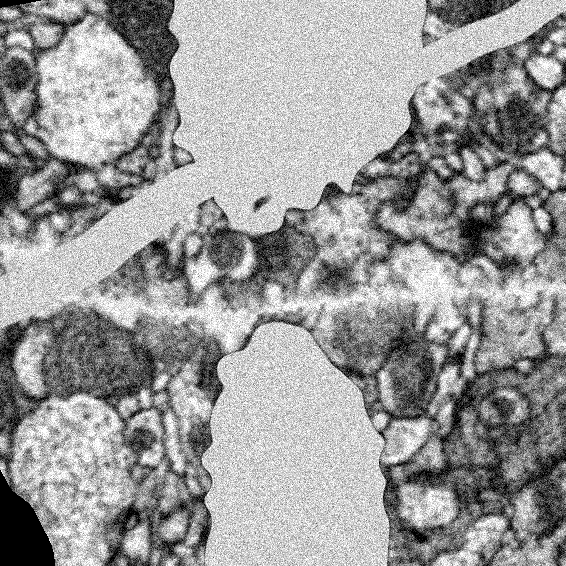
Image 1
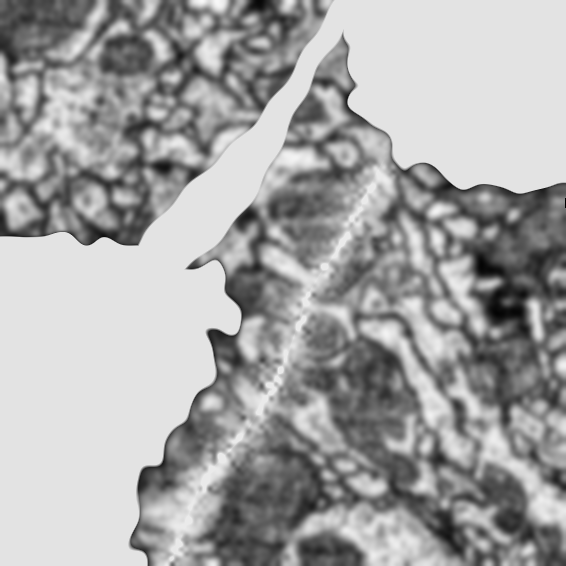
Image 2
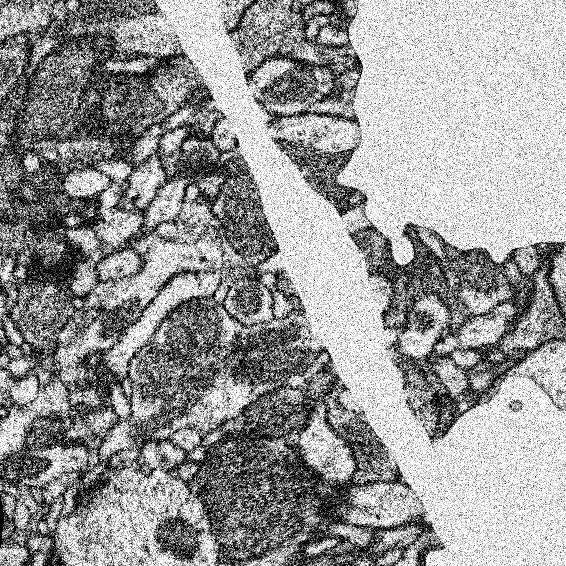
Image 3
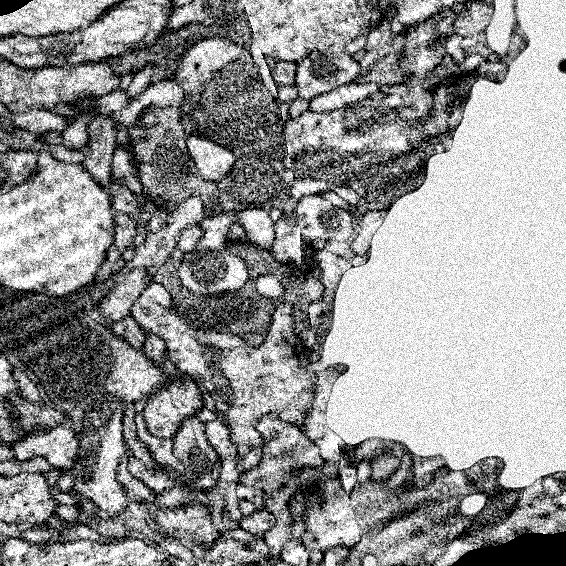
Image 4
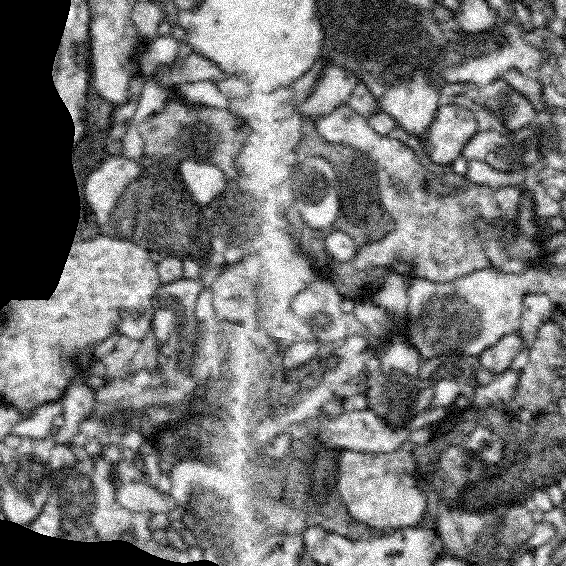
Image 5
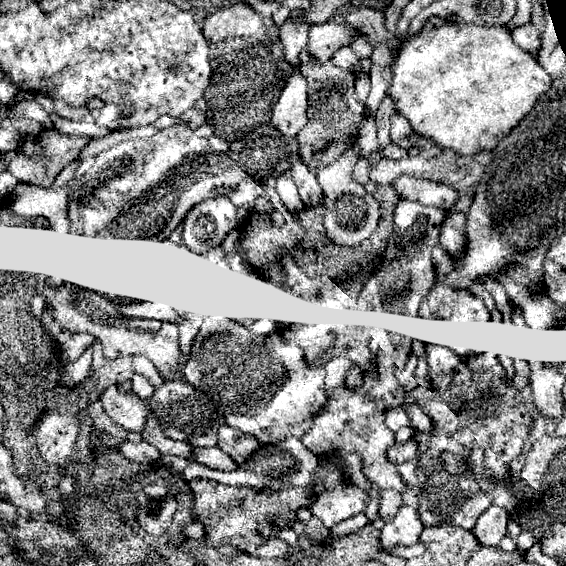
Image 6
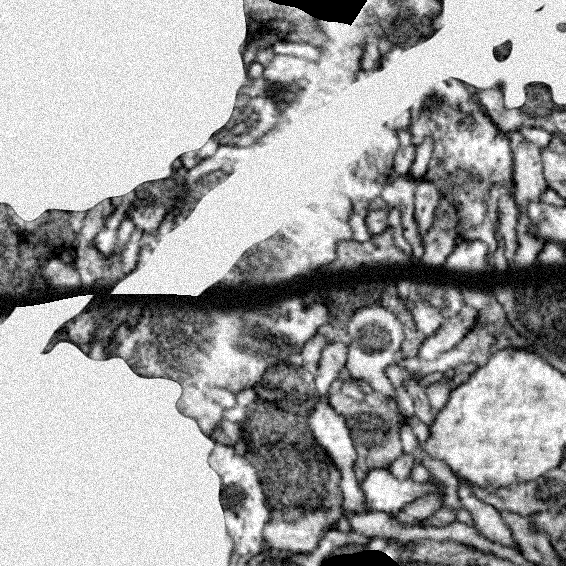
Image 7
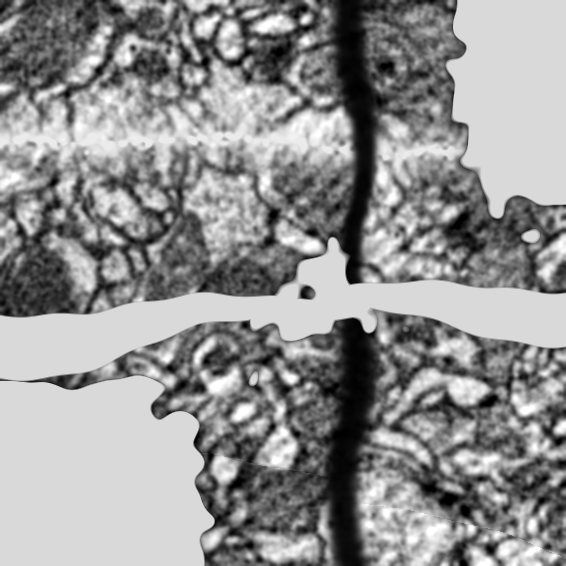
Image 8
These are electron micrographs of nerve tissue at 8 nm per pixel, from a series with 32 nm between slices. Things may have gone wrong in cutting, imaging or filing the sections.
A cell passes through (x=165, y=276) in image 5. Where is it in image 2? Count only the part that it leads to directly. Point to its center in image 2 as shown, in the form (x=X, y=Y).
(x=335, y=493)

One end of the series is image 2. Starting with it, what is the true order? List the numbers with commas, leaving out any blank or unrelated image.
2, 3, 8, 7, 6, 1, 4, 5

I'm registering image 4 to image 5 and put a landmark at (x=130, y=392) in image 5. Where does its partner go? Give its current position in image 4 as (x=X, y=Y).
(x=410, y=55)

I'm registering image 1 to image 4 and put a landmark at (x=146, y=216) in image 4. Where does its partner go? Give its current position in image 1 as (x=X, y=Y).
(x=131, y=186)

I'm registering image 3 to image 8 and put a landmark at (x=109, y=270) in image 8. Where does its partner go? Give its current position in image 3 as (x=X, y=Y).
(x=533, y=263)

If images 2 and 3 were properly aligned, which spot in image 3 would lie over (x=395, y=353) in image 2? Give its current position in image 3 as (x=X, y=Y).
(x=173, y=307)

